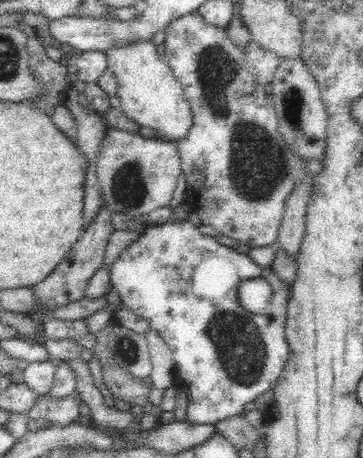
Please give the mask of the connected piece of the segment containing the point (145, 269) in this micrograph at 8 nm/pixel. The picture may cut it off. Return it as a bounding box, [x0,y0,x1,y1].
[110,219,291,423]

